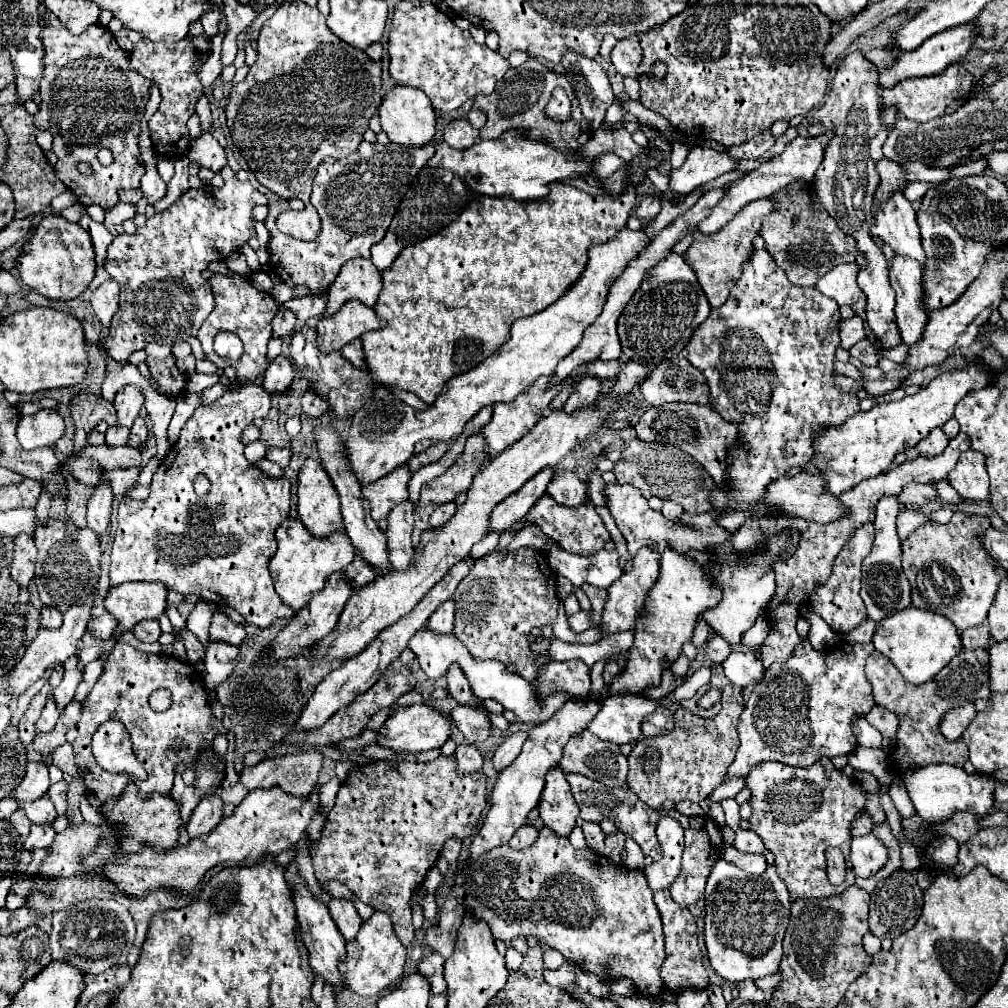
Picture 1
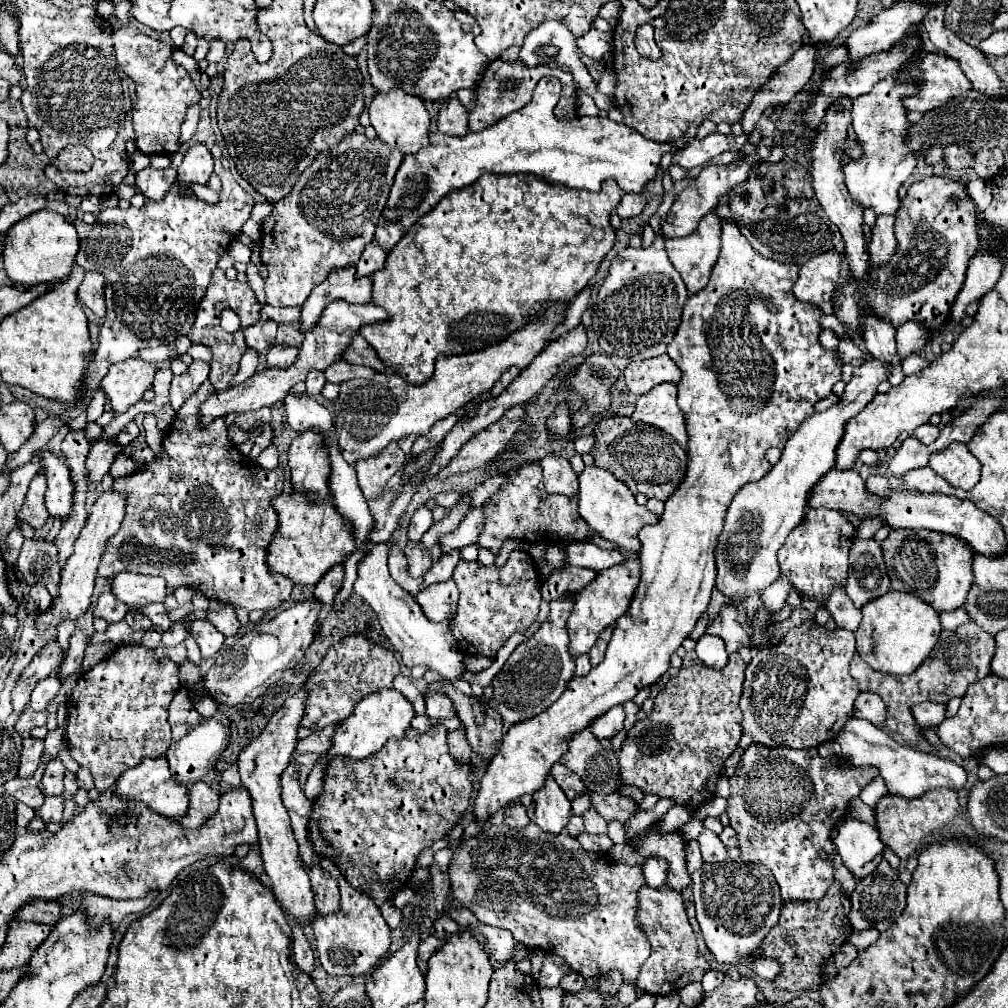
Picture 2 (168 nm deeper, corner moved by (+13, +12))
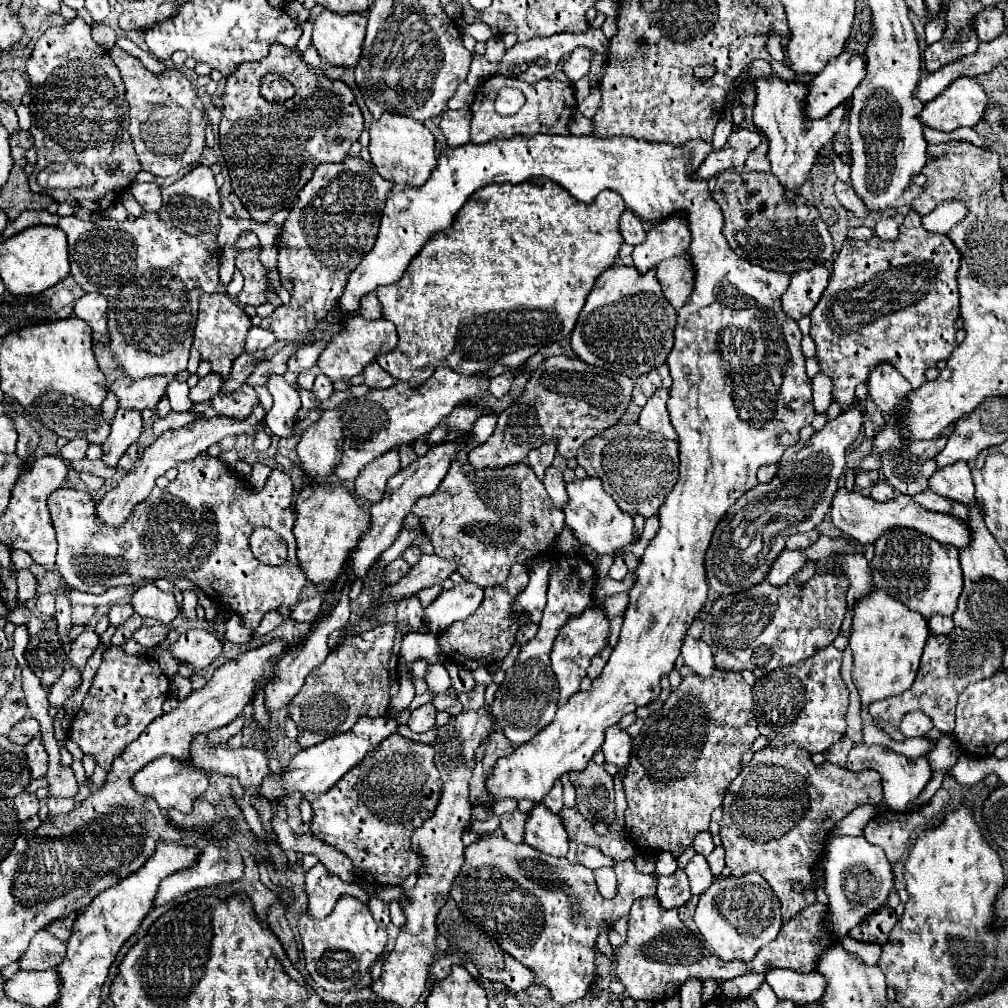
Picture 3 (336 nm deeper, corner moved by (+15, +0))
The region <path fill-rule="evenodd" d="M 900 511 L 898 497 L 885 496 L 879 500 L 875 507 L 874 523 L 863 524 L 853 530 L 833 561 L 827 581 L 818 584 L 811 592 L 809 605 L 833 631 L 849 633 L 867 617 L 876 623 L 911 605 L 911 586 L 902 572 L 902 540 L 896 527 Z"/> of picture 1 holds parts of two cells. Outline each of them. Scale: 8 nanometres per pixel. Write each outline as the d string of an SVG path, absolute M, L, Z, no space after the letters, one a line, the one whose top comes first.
M885 496L877 502L874 520L875 539L869 555L862 562L860 595L868 617L875 623L901 612L911 605L911 586L902 572L901 542L897 534L896 519L901 511L898 497Z
M874 523L863 524L851 533L849 540L843 545L833 561L833 569L827 581L818 584L809 596L809 605L813 607L832 630L844 634L853 631L868 617L865 604L860 595L862 562L869 555L875 539Z

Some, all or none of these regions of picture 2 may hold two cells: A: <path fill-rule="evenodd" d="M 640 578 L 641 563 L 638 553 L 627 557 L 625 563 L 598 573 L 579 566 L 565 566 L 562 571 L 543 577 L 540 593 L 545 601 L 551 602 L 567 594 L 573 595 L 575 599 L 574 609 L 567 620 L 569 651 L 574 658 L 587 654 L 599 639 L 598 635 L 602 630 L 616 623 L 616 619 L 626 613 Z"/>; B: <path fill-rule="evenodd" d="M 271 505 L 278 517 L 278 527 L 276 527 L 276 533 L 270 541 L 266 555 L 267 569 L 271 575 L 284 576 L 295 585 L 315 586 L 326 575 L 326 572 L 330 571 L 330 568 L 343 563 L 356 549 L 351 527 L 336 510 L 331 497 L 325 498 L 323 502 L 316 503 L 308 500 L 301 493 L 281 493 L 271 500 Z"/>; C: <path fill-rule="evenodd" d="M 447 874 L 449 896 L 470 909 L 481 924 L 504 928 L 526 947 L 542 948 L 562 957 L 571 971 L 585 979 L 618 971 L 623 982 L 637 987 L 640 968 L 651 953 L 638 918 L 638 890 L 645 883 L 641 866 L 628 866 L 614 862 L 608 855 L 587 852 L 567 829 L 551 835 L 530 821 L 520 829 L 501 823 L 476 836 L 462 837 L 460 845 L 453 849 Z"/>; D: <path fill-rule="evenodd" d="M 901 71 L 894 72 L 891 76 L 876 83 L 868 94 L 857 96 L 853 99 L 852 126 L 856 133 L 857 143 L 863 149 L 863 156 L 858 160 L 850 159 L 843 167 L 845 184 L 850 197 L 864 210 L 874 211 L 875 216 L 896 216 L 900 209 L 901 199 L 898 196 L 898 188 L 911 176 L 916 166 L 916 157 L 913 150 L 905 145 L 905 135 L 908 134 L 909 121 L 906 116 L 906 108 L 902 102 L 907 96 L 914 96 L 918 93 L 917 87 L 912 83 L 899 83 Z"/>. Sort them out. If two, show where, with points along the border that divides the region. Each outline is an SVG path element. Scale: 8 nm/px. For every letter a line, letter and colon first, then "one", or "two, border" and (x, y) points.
A: two, border (597, 573), (581, 589), (572, 594)
B: one
C: one
D: one

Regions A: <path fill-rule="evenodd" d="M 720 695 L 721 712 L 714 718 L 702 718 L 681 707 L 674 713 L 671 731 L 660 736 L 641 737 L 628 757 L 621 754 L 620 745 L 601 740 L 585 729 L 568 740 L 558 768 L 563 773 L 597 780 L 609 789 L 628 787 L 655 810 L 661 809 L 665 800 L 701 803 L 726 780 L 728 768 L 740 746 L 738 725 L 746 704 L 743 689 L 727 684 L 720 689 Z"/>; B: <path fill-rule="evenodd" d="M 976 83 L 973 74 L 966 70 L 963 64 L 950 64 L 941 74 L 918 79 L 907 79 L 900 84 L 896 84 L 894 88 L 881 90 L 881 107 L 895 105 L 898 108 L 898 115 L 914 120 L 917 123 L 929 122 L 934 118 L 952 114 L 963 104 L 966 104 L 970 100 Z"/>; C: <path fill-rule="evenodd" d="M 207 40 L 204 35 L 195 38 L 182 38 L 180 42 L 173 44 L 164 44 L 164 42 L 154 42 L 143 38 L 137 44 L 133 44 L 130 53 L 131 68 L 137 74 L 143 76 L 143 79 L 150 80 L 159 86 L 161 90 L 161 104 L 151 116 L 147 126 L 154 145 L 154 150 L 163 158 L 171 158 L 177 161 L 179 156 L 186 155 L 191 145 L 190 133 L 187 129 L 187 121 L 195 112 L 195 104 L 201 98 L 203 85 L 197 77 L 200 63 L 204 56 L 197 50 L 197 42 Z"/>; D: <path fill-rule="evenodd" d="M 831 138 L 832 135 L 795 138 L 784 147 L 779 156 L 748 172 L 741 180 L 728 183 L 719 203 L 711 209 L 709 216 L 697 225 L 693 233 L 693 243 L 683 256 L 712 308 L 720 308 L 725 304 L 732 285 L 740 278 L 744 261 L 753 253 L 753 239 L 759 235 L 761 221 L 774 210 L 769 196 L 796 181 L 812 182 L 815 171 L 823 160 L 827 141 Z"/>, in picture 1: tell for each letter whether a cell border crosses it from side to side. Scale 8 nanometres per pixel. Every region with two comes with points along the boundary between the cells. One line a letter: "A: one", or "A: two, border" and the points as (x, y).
A: two, border (628, 757), (625, 779), (627, 786)
B: one
C: one
D: two, border (768, 199), (762, 197), (750, 201), (717, 231), (710, 234), (696, 231)

